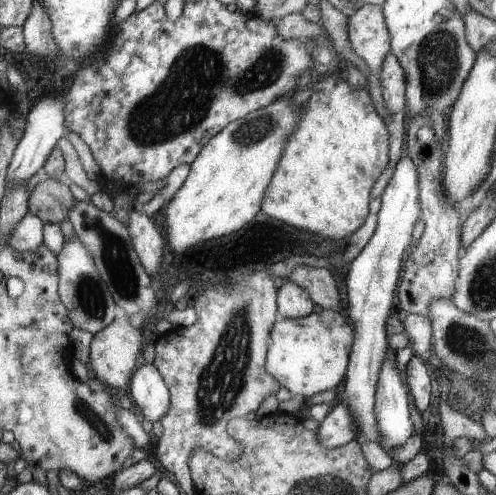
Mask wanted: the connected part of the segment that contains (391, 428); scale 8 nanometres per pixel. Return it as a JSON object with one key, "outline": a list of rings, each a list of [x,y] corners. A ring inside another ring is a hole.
{"outline":[[[391,348],[380,372],[376,394],[376,415],[382,435],[380,446],[387,452],[402,447],[414,432],[408,392],[397,368],[396,351]]]}

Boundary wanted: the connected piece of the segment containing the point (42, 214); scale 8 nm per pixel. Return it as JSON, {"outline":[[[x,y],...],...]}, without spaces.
{"outline":[[[50,179],[39,182],[29,196],[29,211],[45,223],[59,223],[69,215],[76,200],[68,185]]]}

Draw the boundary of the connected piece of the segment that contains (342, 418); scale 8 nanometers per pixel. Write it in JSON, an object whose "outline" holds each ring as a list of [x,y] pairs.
{"outline":[[[343,402],[332,407],[333,410],[314,431],[320,439],[320,444],[331,449],[356,439],[356,419],[347,408]]]}

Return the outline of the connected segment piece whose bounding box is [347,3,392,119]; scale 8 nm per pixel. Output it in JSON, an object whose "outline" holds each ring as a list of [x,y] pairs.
{"outline":[[[365,4],[356,13],[349,16],[348,23],[349,41],[353,51],[362,60],[366,61],[369,72],[367,74],[370,81],[370,94],[373,94],[373,101],[376,103],[377,110],[383,119],[387,118],[386,101],[384,99],[384,90],[381,83],[381,66],[388,54],[392,52],[392,35],[389,33],[388,23],[385,21],[384,7]]]}

